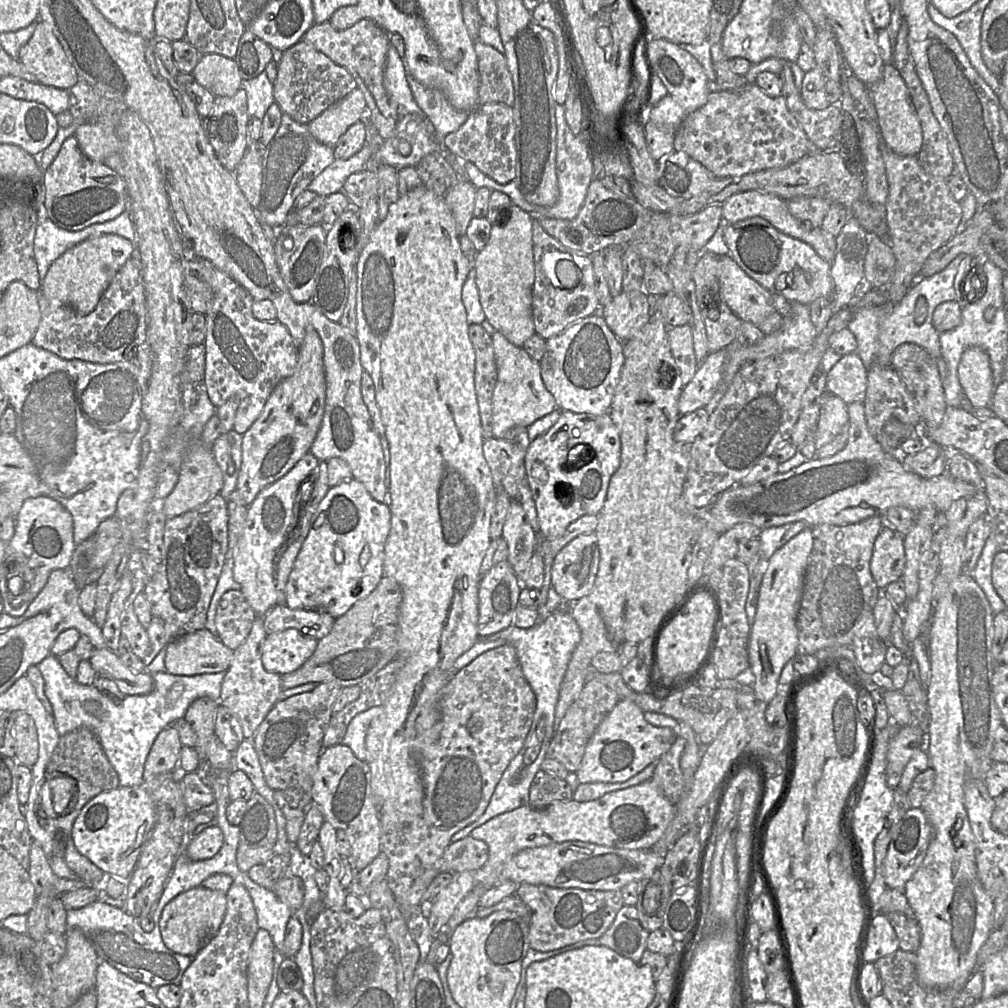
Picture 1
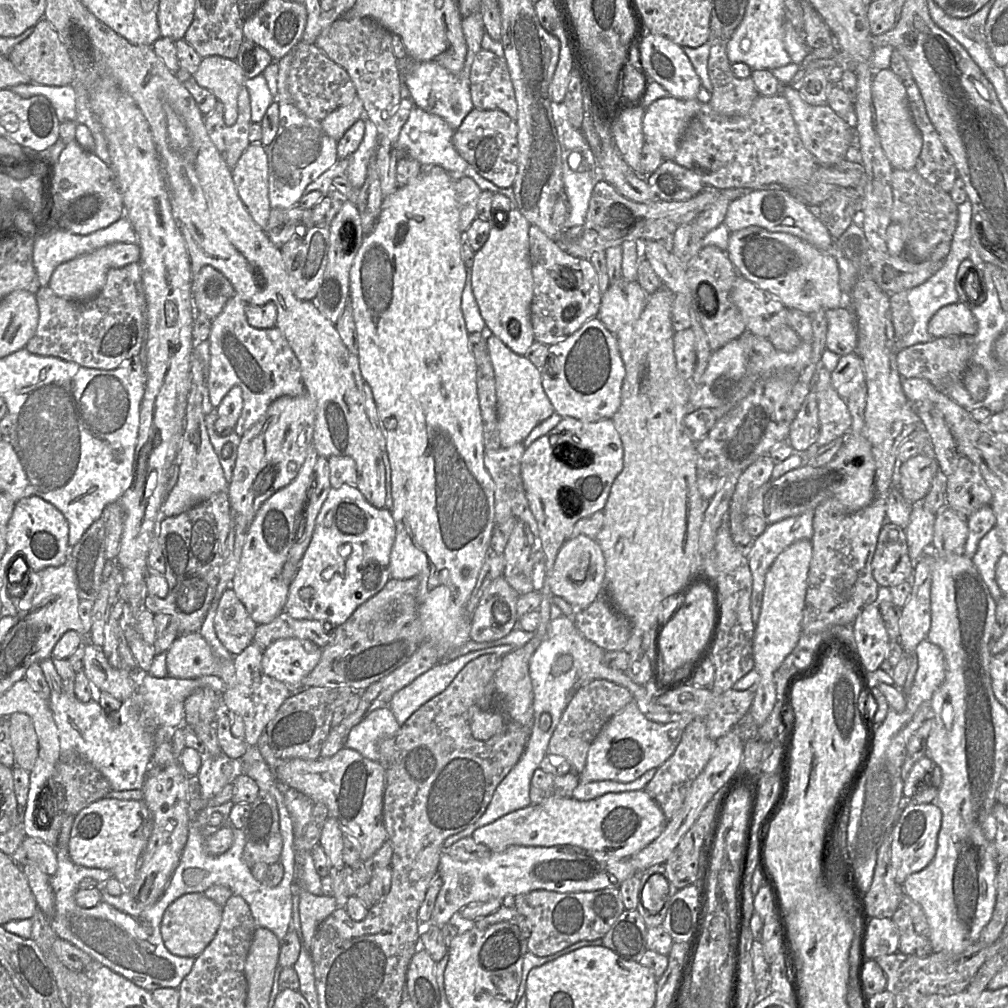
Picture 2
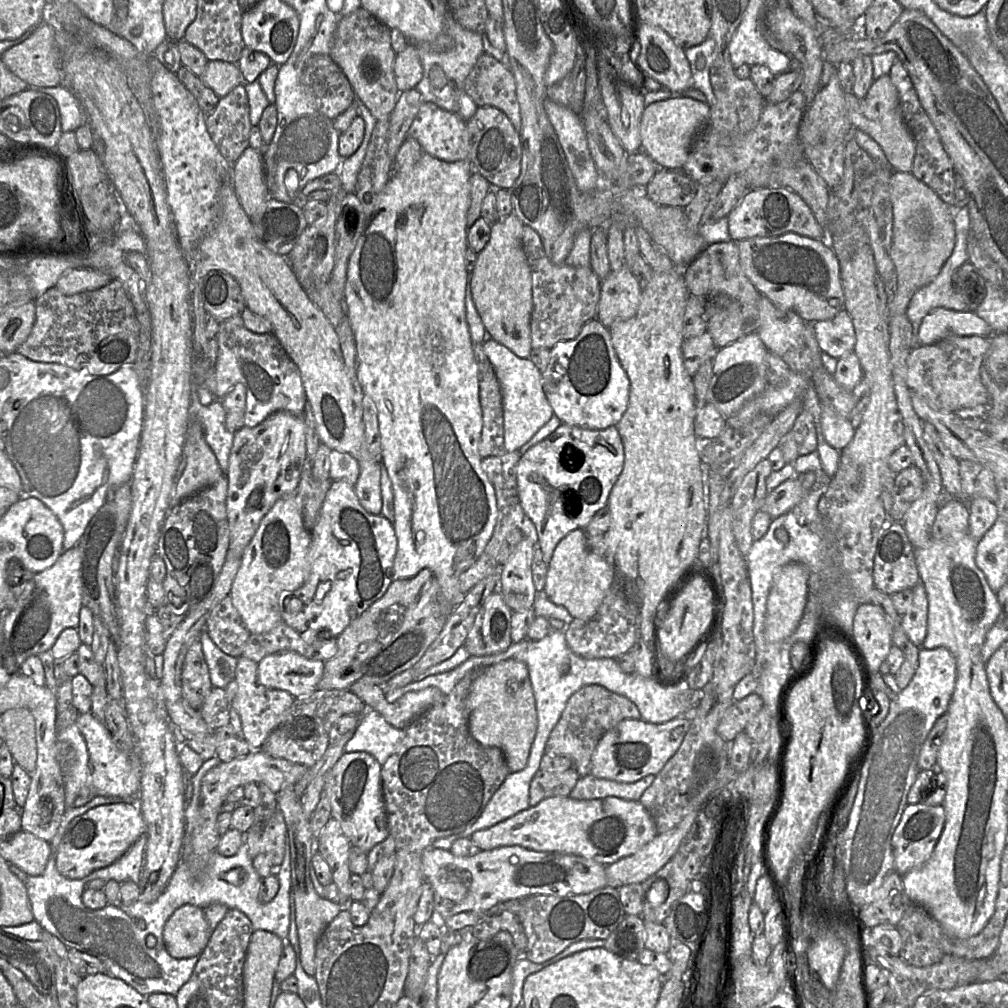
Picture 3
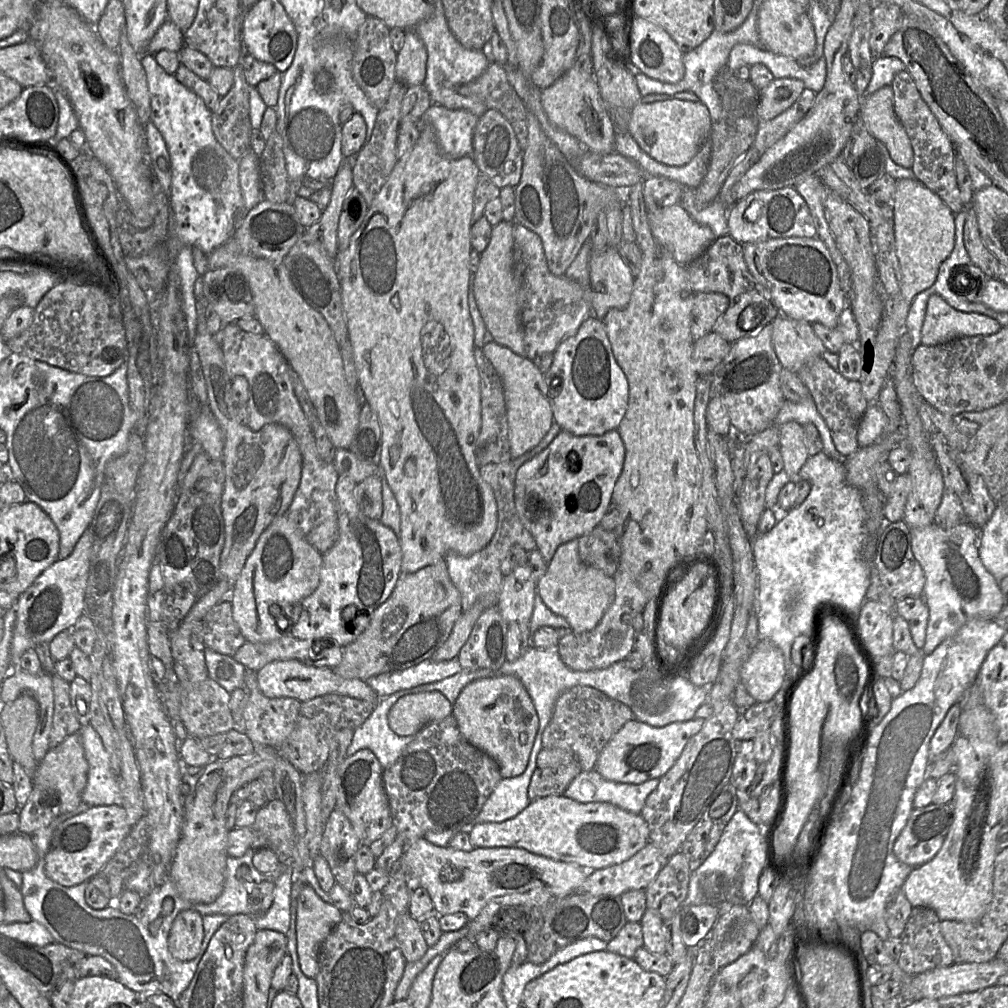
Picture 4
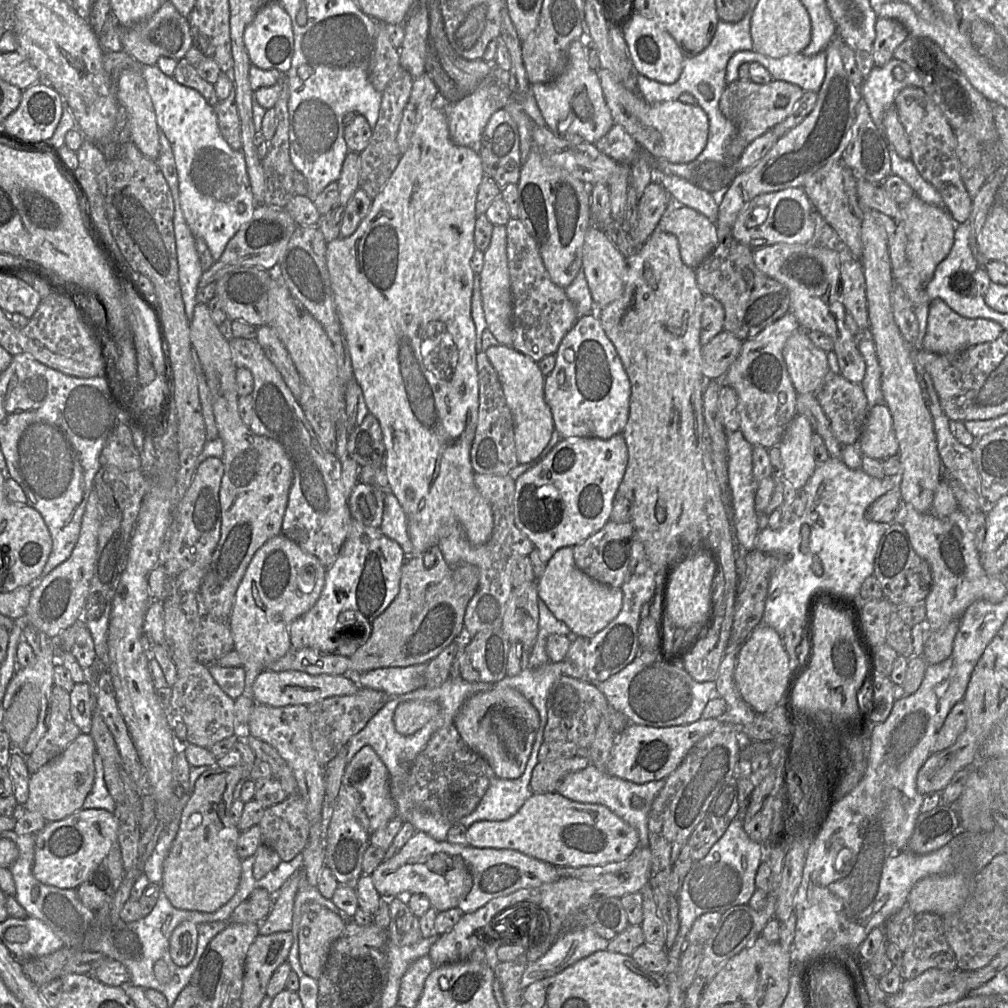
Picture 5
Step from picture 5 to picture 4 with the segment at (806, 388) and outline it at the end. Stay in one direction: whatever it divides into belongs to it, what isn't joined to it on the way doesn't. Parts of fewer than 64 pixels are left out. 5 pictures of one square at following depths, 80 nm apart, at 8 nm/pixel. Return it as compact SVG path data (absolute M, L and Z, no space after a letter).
M783 314L772 325L772 345L783 368L798 373L810 359L821 357L825 348L811 324Z

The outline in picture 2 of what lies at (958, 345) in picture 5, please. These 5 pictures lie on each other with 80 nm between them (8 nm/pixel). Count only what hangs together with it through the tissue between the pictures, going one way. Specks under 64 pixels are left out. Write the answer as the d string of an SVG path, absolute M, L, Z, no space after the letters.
M960 302L941 307L928 323L928 332L934 339L949 335L974 336L976 331L975 317Z

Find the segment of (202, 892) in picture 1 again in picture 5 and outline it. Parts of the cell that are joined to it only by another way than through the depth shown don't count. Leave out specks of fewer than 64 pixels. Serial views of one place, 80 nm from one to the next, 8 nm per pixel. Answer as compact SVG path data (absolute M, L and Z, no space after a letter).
M181 922L171 933L169 952L172 961L180 967L187 966L193 959L198 938L198 925L190 922Z

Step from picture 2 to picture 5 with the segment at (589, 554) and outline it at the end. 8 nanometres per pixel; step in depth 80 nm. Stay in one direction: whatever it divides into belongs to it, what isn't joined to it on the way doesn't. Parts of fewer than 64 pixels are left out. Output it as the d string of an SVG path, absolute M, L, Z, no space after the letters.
M563 547L551 557L542 576L536 580L537 593L554 617L563 622L574 637L592 637L618 615L623 594L621 588L601 584L578 569L573 552L573 547Z

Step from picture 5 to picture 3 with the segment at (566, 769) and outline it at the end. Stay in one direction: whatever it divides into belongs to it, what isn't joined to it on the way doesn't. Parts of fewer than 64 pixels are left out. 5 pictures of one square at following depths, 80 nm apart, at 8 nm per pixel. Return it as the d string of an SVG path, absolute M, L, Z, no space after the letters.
M574 767L563 772L539 769L530 784L530 806L534 806L546 798L568 796L579 778L580 775Z

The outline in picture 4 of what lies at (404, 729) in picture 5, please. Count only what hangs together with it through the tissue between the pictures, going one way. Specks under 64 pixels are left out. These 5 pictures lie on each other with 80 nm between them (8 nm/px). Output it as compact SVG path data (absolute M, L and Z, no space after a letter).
M438 691L402 696L388 713L390 728L399 736L415 736L424 726L452 714L452 704Z

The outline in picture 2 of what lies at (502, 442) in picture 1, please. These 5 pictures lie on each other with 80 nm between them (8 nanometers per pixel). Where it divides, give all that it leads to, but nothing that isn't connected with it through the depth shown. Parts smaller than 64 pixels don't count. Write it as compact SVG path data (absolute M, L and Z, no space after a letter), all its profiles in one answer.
M522 442L511 447L500 447L496 450L485 450L484 465L494 482L495 524L503 524L509 518L516 518L528 524L535 543L539 543L539 530L525 494L521 476L521 459L526 450Z

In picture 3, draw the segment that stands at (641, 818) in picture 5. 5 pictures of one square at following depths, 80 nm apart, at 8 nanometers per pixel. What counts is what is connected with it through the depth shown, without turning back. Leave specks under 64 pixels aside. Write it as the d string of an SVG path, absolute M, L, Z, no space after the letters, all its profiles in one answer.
M650 774L636 782L626 783L587 775L579 778L568 796L575 800L617 797L624 800L639 801L644 791L653 783L655 776Z

